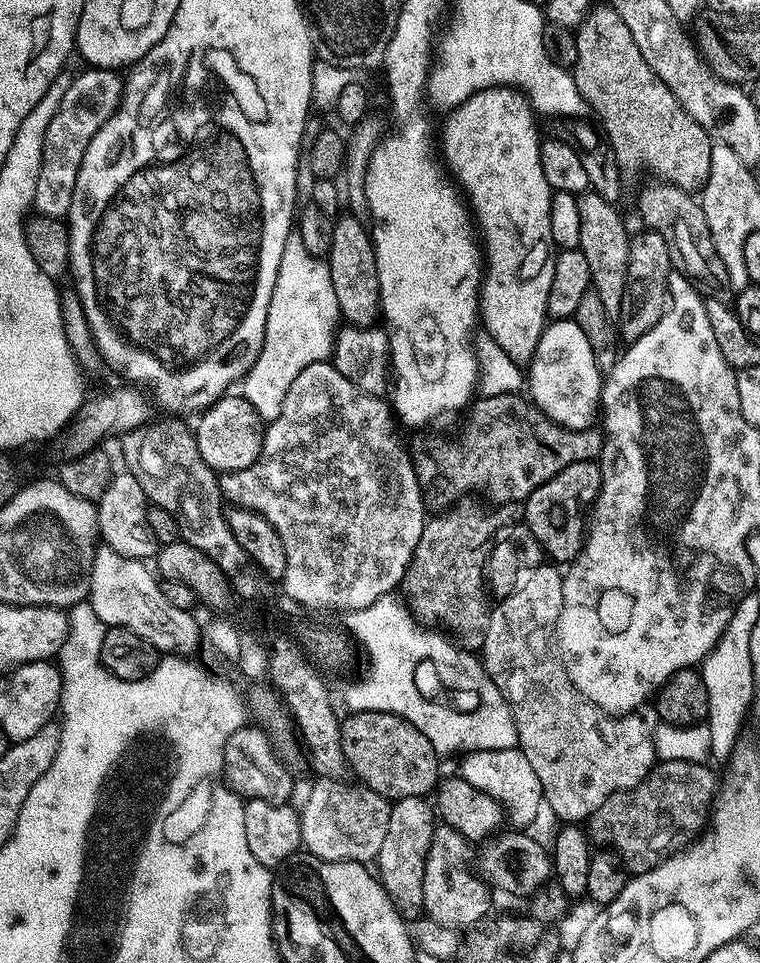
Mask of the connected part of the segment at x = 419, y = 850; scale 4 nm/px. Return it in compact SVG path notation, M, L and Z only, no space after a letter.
M411 796L395 801L388 810L386 838L382 838L382 848L374 861L375 867L380 867L378 879L384 891L392 904L408 918L415 914L416 908L418 912L422 904L424 860L434 831L432 816L434 820L434 808L427 799Z

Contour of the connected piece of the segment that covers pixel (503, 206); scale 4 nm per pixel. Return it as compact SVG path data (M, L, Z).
M487 88L451 109L447 116L442 150L446 152L444 156L457 185L466 190L486 251L486 273L481 289L482 328L498 342L498 346L502 346L502 350L506 350L514 363L528 366L550 320L548 299L558 251L550 238L553 191L546 182L546 174L542 174L542 135L536 129L538 116L528 96L519 88Z

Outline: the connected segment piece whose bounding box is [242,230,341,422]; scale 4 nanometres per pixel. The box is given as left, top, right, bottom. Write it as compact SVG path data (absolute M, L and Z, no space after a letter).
M293 230L286 238L282 262L278 266L278 278L274 282L274 294L270 294L270 310L266 314L266 334L262 350L242 381L242 395L260 416L261 421L271 422L278 418L282 402L286 402L286 390L290 390L290 382L294 382L294 378L298 378L298 374L302 374L306 366L323 364L333 355L333 337L338 326L336 320L340 319L338 298L334 298L334 286L327 263L312 256L306 250L299 231Z

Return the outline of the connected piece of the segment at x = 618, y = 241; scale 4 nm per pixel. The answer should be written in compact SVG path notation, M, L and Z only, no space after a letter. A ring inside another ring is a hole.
M591 190L579 193L578 215L582 217L582 238L579 250L586 254L586 262L590 265L591 291L602 298L602 306L606 306L606 314L619 317L622 310L622 298L628 291L628 255L630 254L630 231L620 217L619 207L599 196Z

